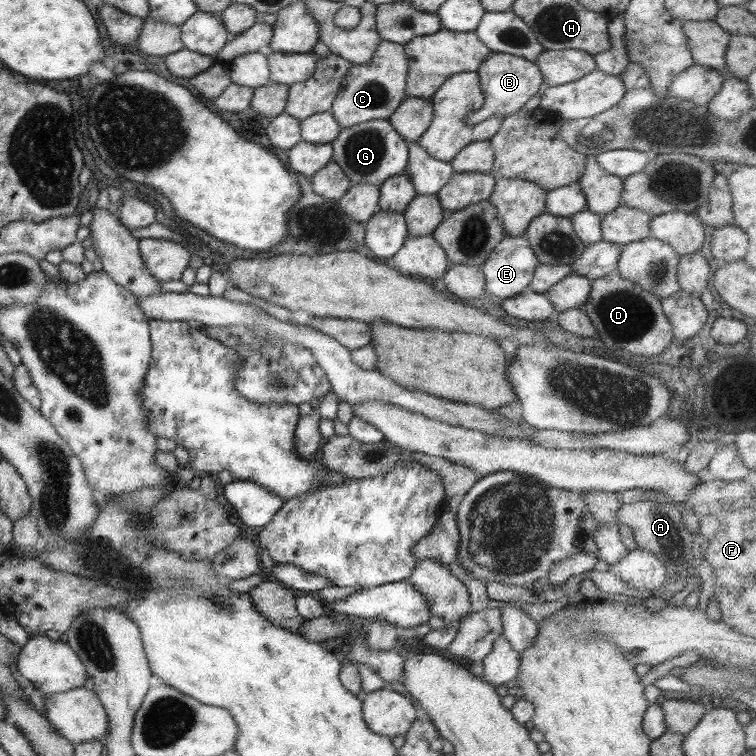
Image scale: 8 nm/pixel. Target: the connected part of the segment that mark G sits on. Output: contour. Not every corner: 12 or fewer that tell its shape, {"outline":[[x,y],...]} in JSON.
{"outline":[[389,121],[341,129],[333,161],[351,184],[406,175],[407,142]]}

